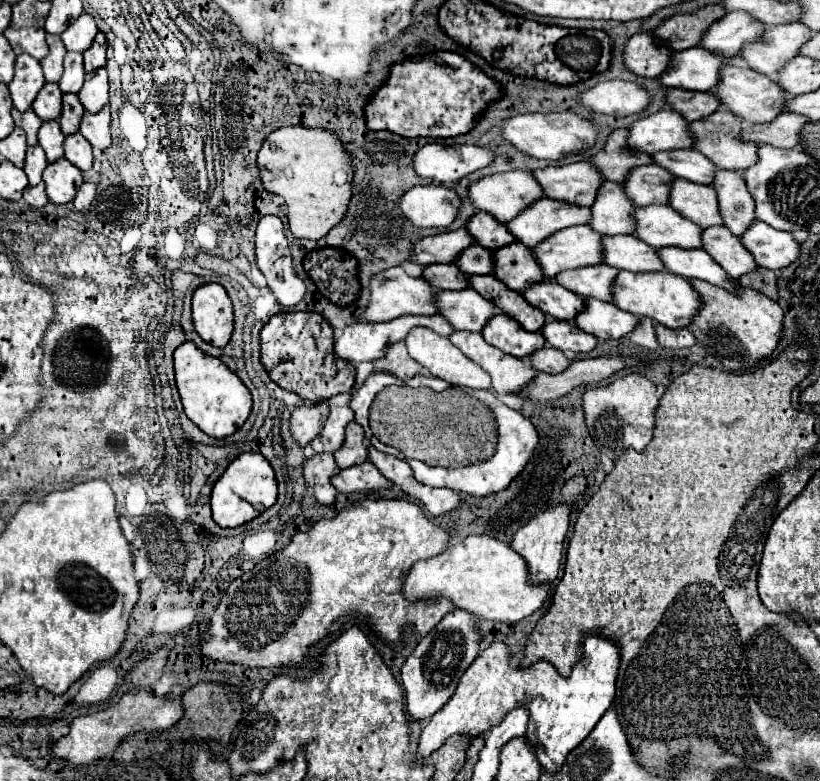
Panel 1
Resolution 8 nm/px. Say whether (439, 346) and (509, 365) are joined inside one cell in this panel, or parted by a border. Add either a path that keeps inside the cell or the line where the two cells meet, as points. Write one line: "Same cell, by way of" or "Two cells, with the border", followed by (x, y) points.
Two cells, with the border (449, 337), (450, 342), (454, 346), (460, 348), (472, 362), (481, 366), (490, 375), (491, 387)

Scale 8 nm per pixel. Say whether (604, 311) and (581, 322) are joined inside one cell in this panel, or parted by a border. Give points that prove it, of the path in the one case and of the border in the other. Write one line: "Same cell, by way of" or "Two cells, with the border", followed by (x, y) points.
Same cell, by way of (592, 319)

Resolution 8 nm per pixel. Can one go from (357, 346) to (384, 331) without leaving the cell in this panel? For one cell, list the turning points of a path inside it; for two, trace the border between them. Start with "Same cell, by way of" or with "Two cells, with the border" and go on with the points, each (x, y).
Same cell, by way of (371, 343)

